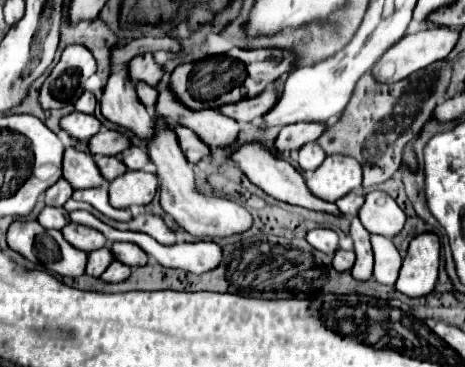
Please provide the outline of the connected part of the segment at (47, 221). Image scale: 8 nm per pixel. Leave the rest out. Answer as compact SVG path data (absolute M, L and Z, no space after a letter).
M45 206L39 214L39 224L43 228L55 228L61 230L67 222L69 222L69 212L65 212L63 208L53 208L53 206Z

